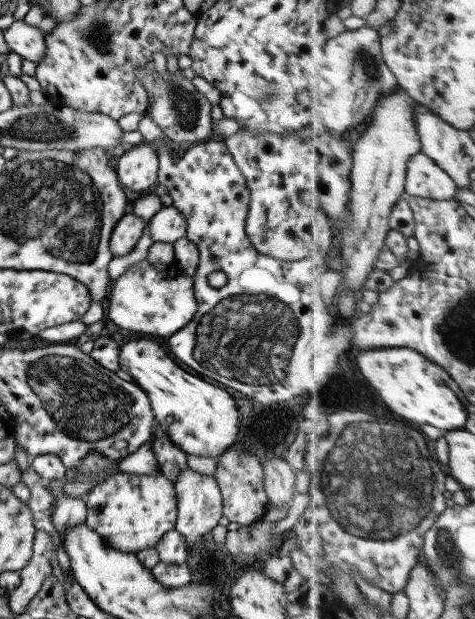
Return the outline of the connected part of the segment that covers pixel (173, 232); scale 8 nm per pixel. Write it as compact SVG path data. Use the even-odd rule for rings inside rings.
M163 206L148 221L148 229L154 243L173 245L178 239L186 236L187 222L185 215L176 207Z

